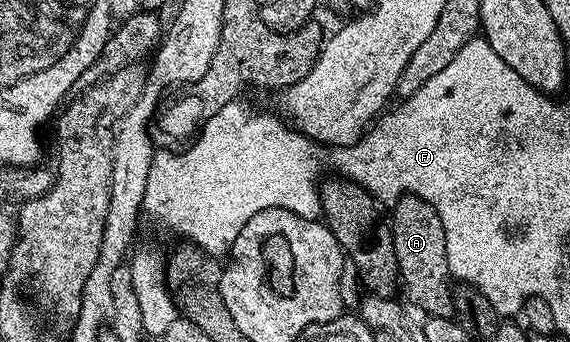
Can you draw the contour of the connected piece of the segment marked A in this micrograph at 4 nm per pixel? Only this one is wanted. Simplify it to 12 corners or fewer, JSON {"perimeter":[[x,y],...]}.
{"perimeter":[[401,197],[390,232],[402,293],[449,316],[446,235],[426,199]]}

